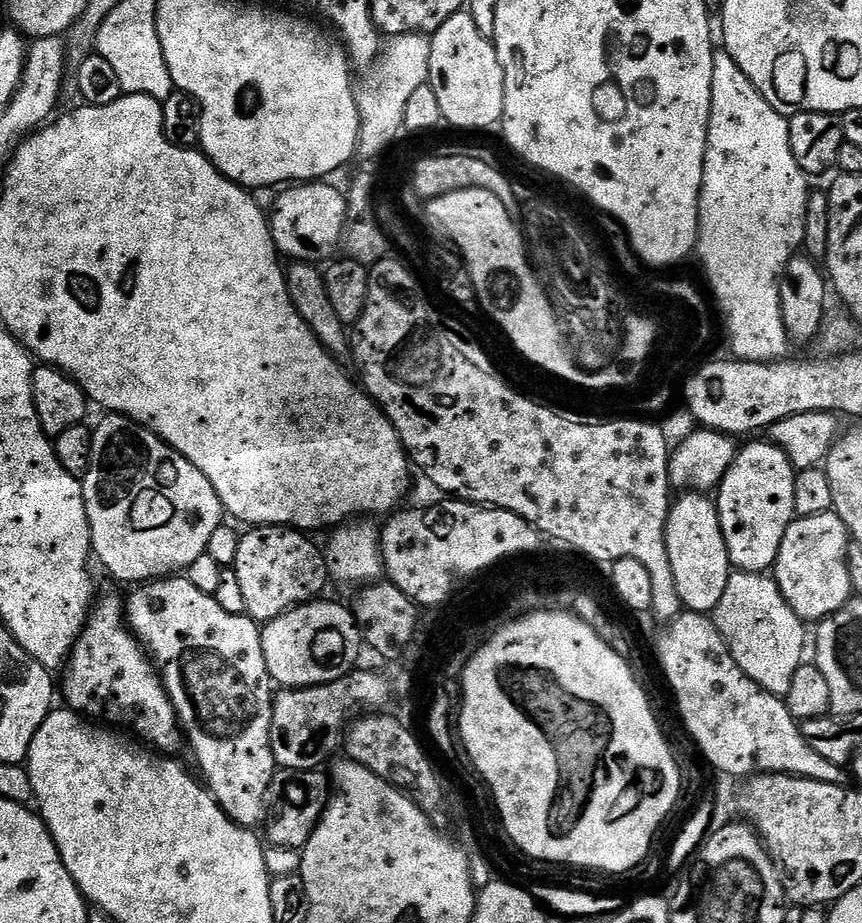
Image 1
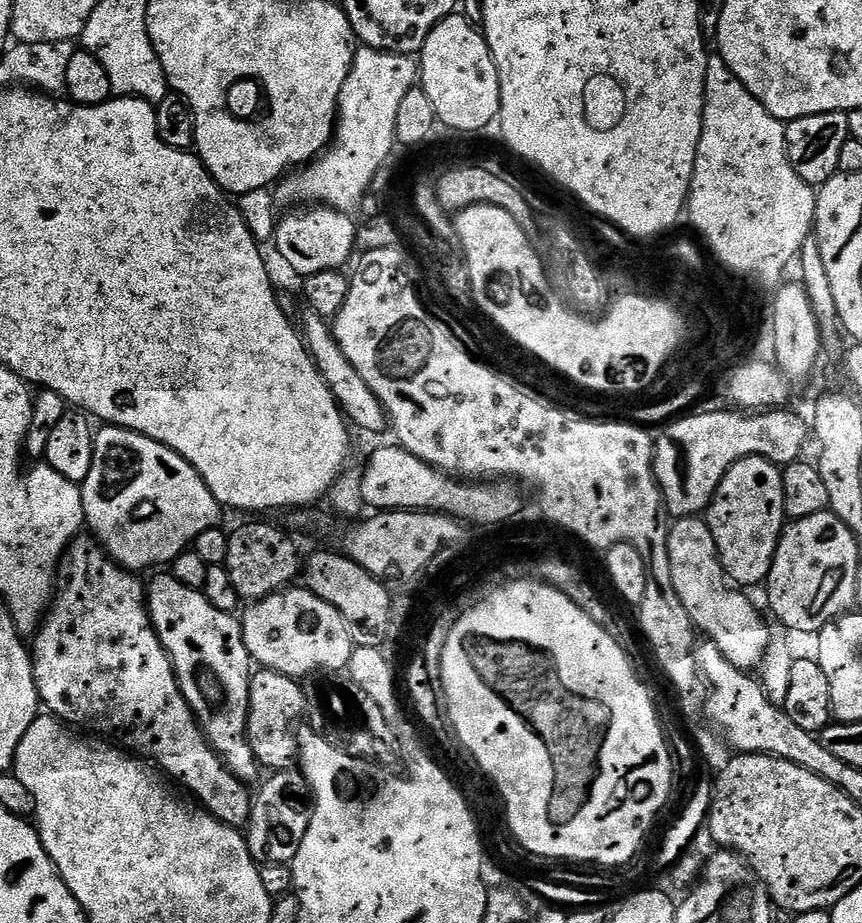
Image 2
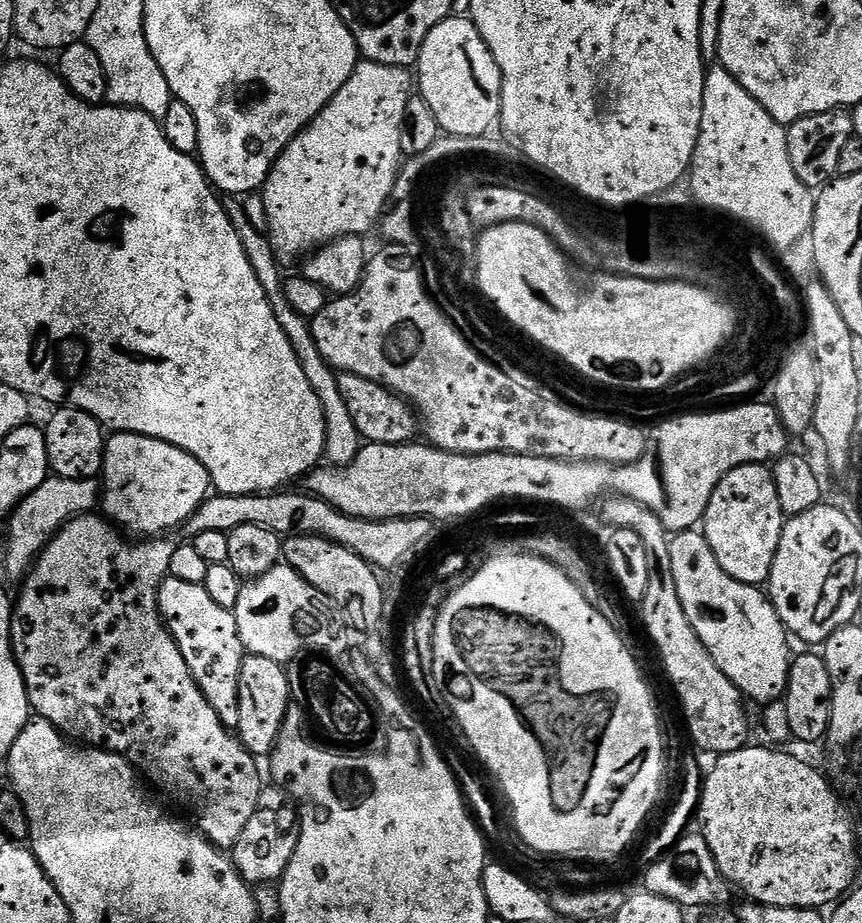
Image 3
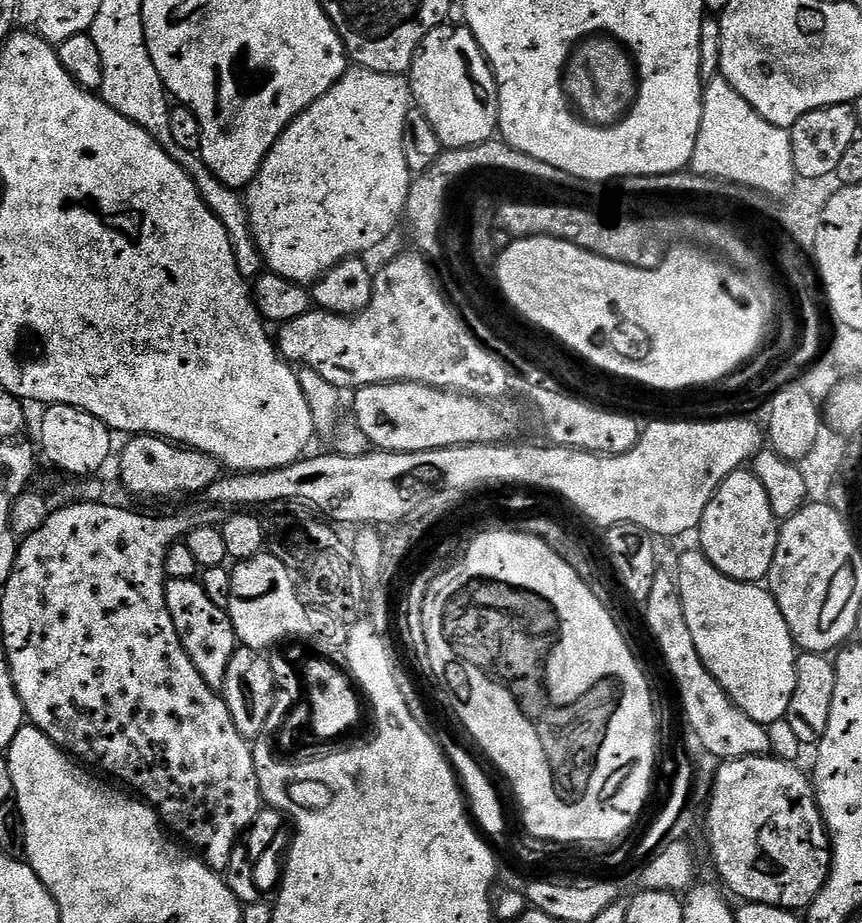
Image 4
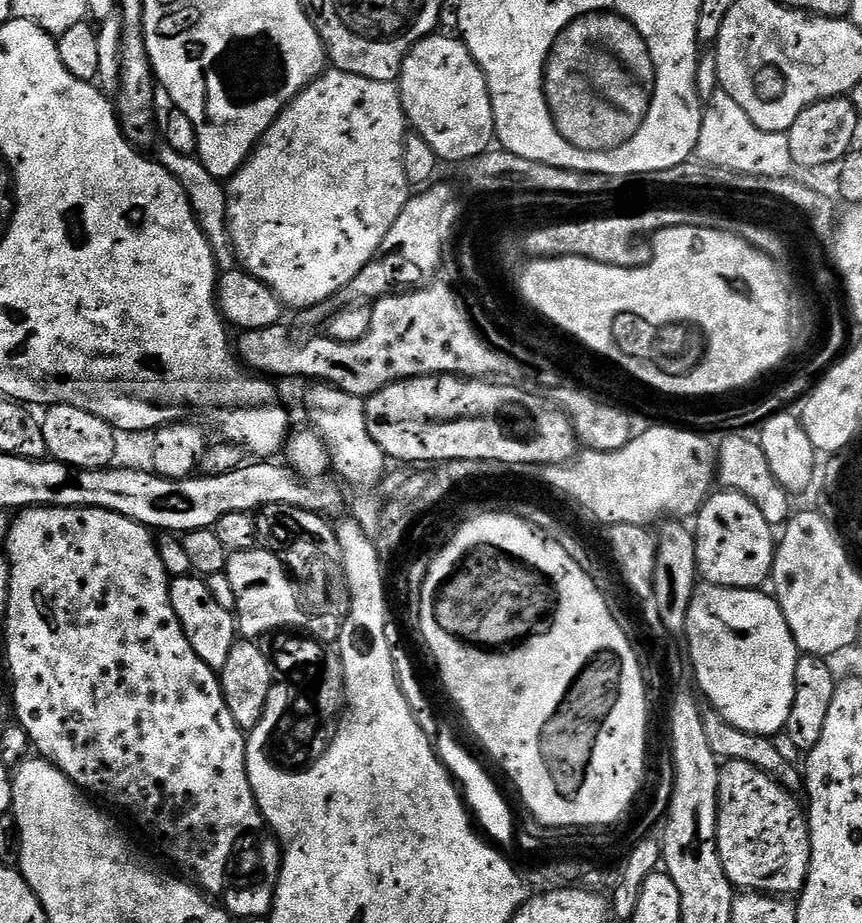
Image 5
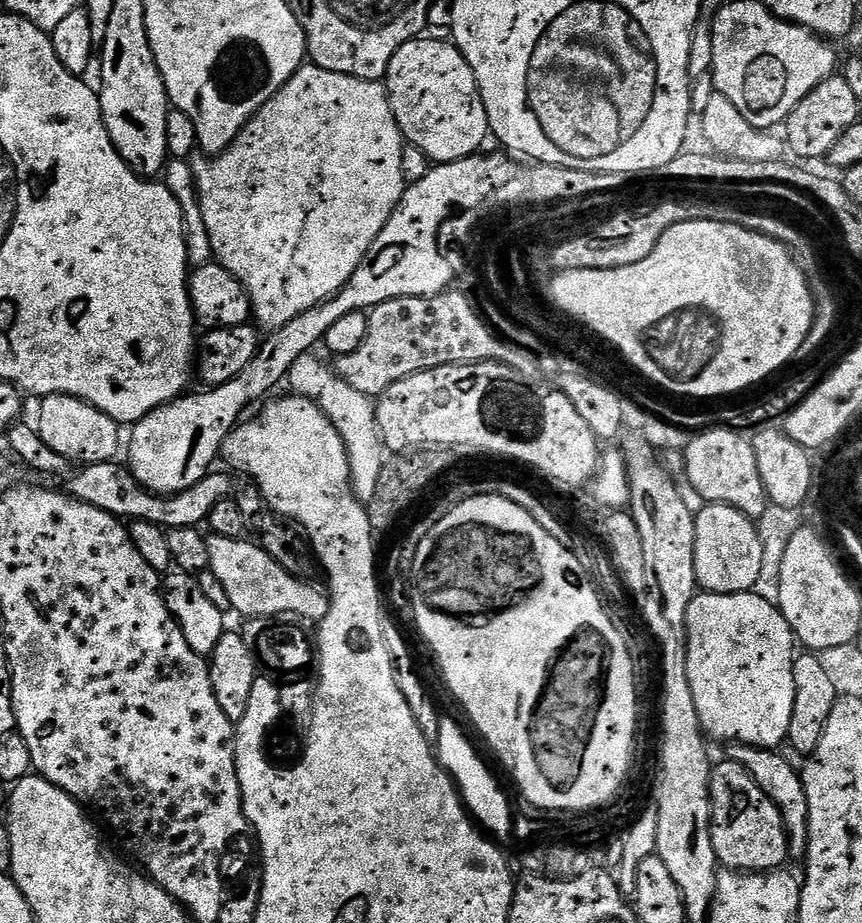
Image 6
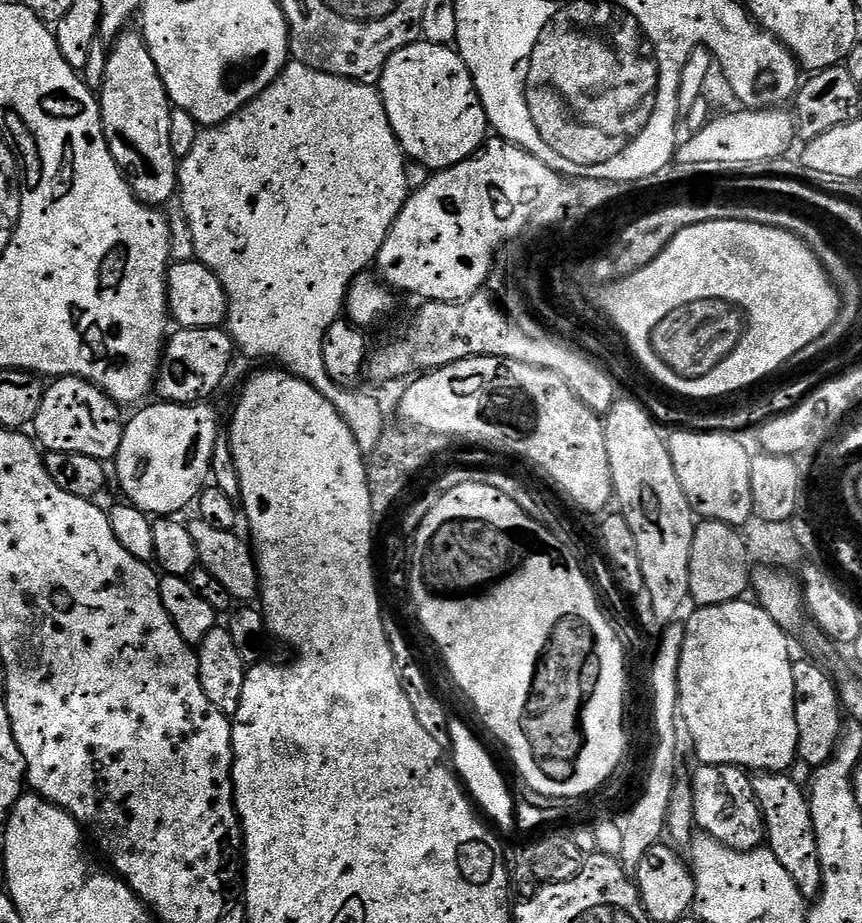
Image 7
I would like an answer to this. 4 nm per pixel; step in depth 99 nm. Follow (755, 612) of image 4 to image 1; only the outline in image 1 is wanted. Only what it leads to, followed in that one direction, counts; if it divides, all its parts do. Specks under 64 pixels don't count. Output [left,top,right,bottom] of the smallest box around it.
[666,494,730,614]

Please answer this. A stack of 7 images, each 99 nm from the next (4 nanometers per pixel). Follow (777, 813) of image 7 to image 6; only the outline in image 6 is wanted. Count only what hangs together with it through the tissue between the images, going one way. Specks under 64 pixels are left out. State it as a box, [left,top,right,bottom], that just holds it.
[727,742,810,861]

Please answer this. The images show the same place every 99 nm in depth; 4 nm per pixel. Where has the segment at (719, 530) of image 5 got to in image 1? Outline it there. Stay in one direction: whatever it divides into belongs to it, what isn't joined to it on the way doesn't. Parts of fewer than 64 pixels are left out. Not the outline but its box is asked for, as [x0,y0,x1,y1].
[714,443,797,573]

